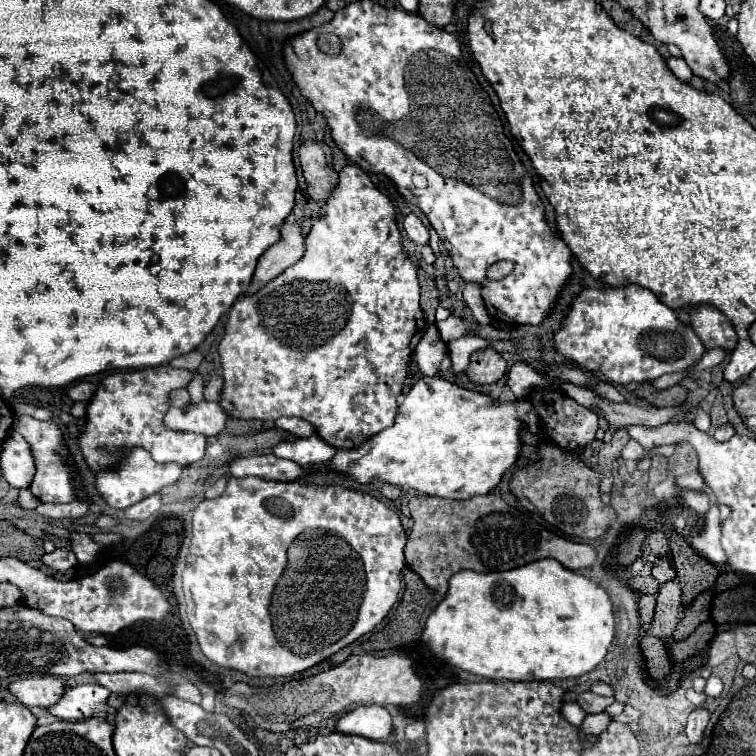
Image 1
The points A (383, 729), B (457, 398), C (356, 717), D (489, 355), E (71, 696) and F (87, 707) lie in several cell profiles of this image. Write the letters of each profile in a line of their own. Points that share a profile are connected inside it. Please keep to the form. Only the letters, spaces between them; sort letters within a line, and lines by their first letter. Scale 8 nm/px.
A C
B
D
E F

